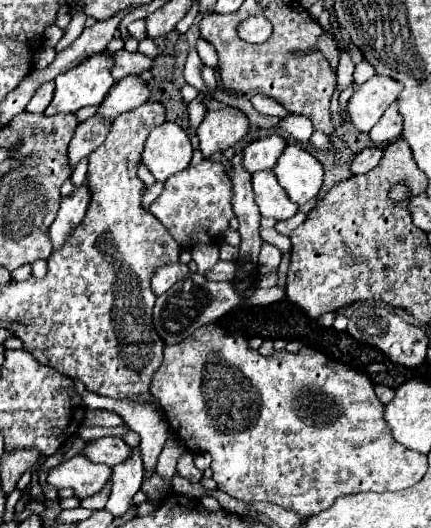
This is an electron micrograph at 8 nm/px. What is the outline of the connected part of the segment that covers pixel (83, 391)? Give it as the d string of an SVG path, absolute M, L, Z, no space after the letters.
M73 379L76 385L76 391L82 395L84 405L88 410L106 409L120 415L125 423L140 435L140 447L142 447L142 459L144 459L144 479L156 473L156 463L158 463L158 455L166 443L166 439L171 436L170 425L166 420L166 416L162 409L156 404L139 404L127 400L117 400L109 397L102 397L88 391L79 379Z

